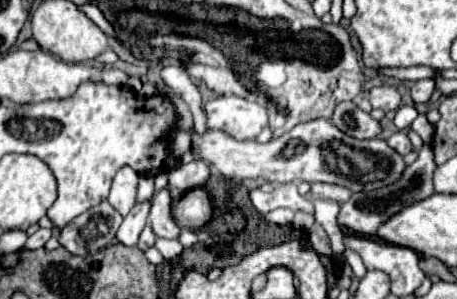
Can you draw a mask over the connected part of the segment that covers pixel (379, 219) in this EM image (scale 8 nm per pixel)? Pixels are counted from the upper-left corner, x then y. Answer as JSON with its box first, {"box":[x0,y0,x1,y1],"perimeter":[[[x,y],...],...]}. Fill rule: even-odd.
{"box":[338,145,436,235],"perimeter":[[[424,145],[422,151],[418,153],[418,159],[404,169],[402,177],[400,177],[396,183],[392,183],[392,185],[388,185],[388,187],[382,187],[382,189],[376,189],[376,191],[368,191],[368,193],[352,193],[350,201],[346,201],[346,203],[340,207],[338,225],[350,229],[352,233],[376,235],[376,231],[378,231],[388,219],[392,219],[396,213],[404,211],[406,207],[414,205],[414,203],[418,203],[418,201],[428,199],[428,197],[434,193],[434,187],[432,187],[434,169],[436,169],[436,163],[434,163],[432,151],[428,149],[428,145]]]}

